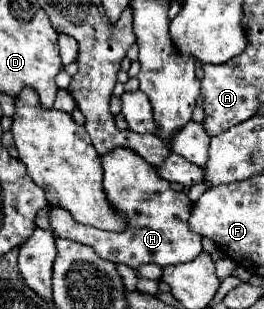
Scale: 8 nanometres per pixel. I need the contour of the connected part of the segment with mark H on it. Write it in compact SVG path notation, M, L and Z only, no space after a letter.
M119 147L101 157L105 179L103 187L107 193L109 203L127 213L129 225L121 233L107 233L89 225L79 225L71 219L71 215L63 209L51 209L49 221L53 227L53 233L57 237L67 237L71 241L89 245L95 249L95 253L107 261L113 263L125 263L129 267L139 267L145 263L155 263L161 267L167 265L179 265L193 261L199 253L203 253L201 237L189 229L189 213L191 213L191 201L185 193L175 193L167 181L163 181L147 161L141 157L135 157L131 149Z

